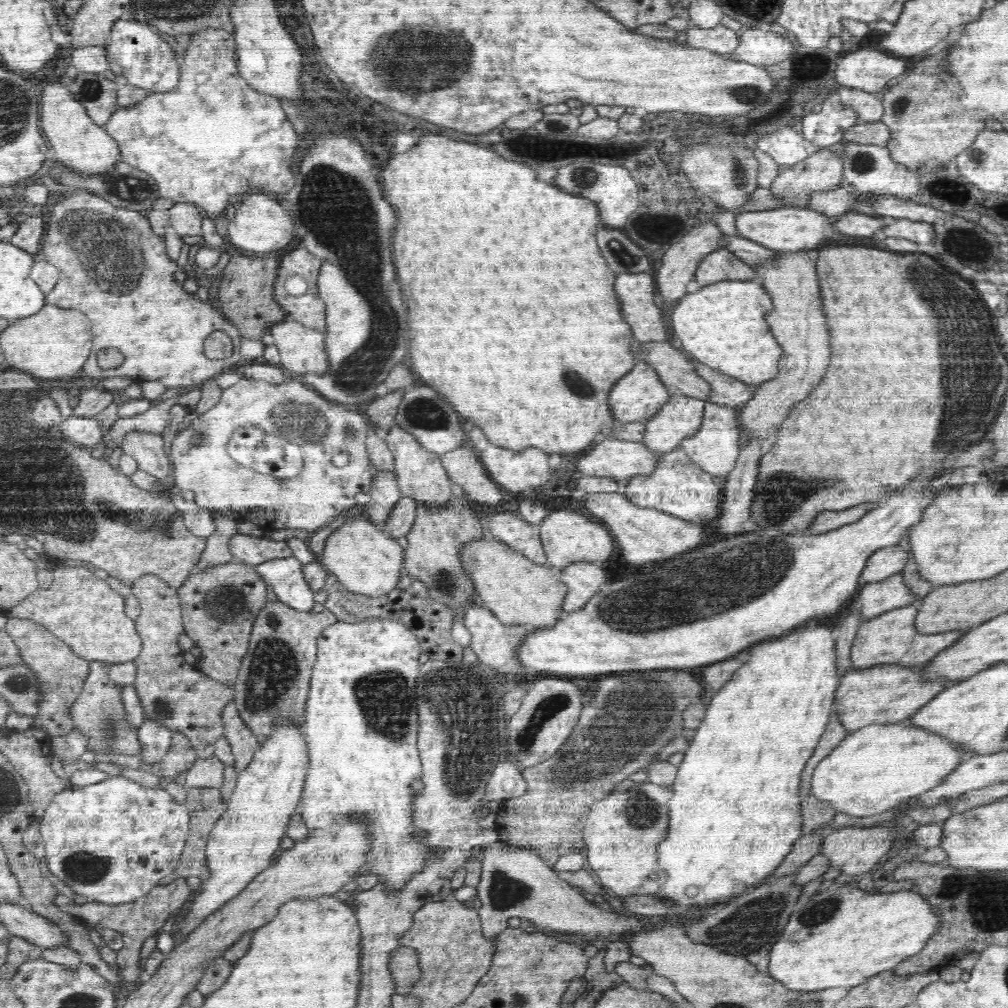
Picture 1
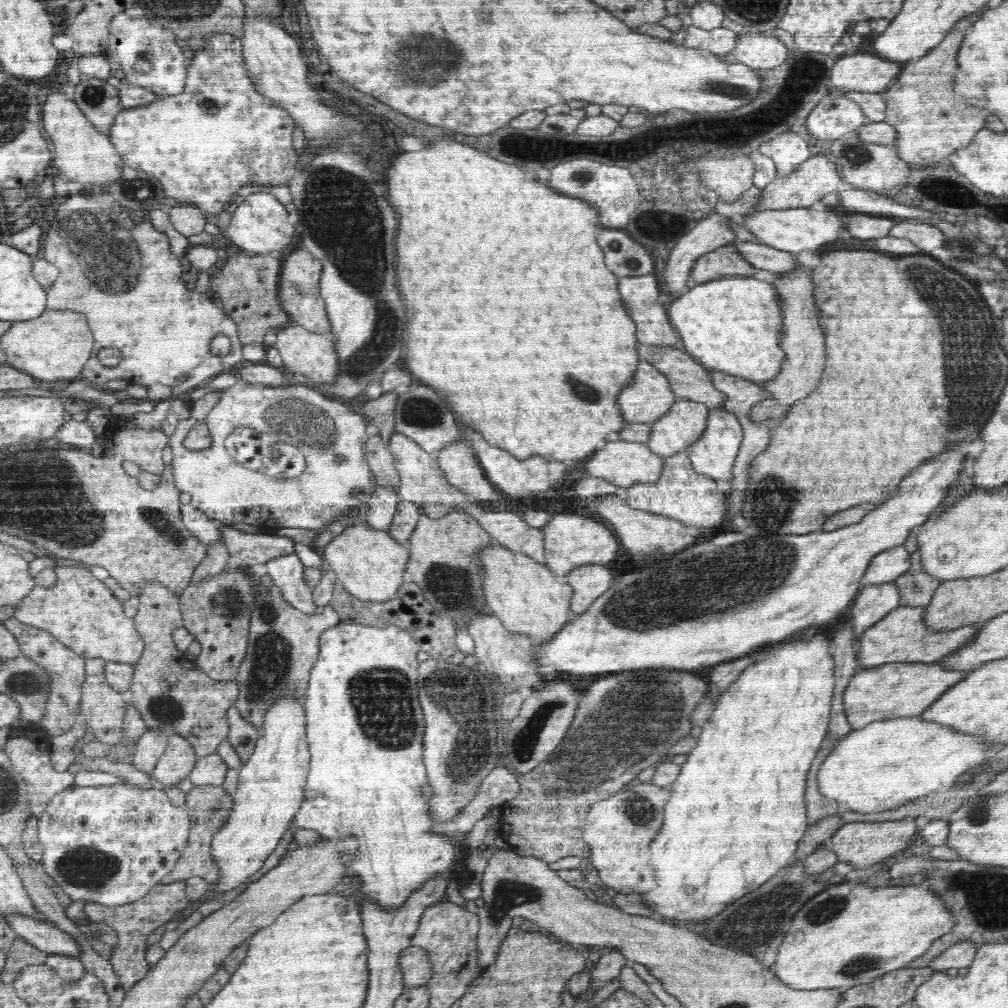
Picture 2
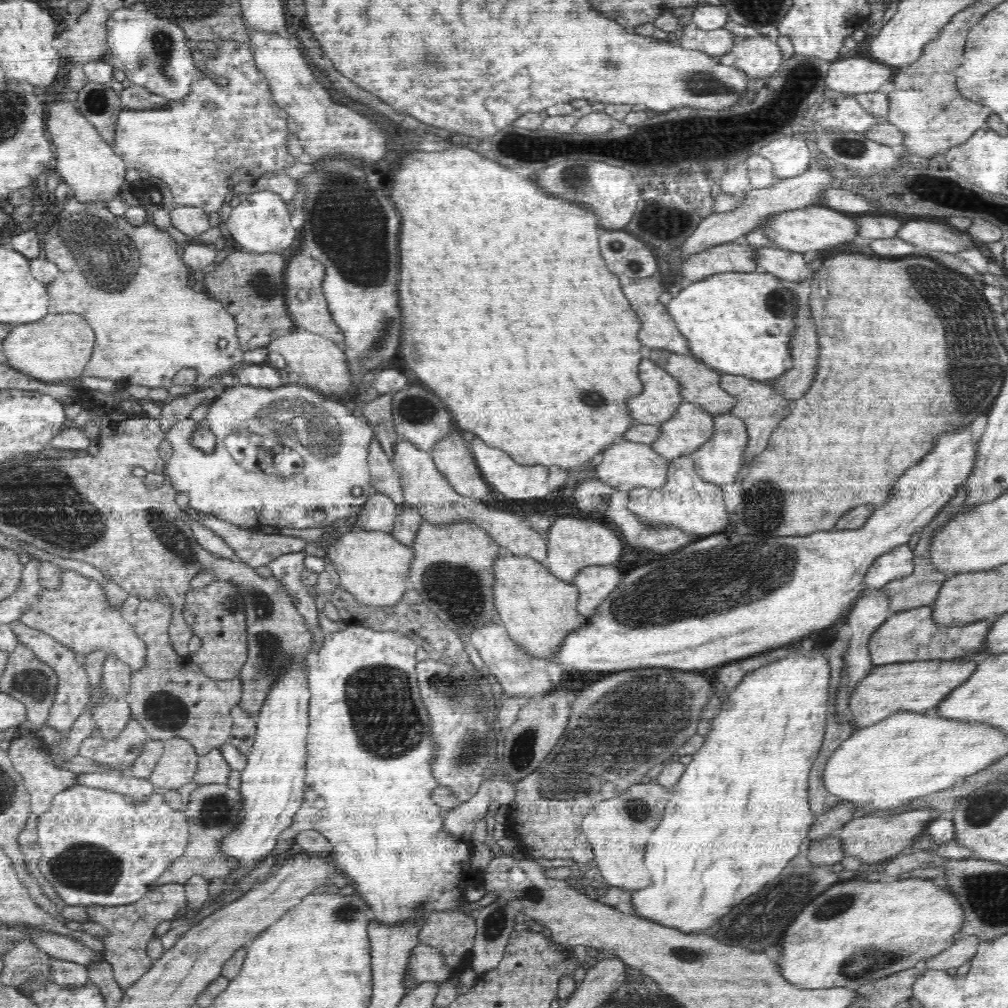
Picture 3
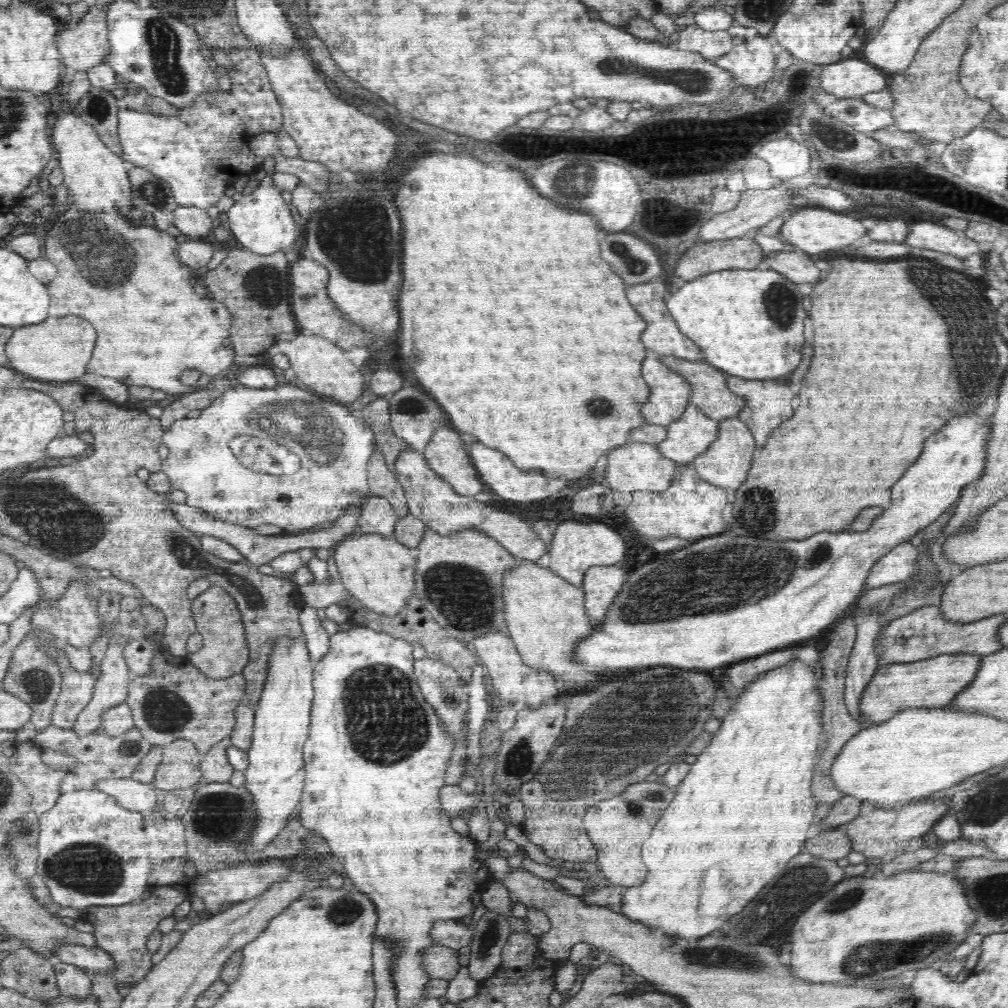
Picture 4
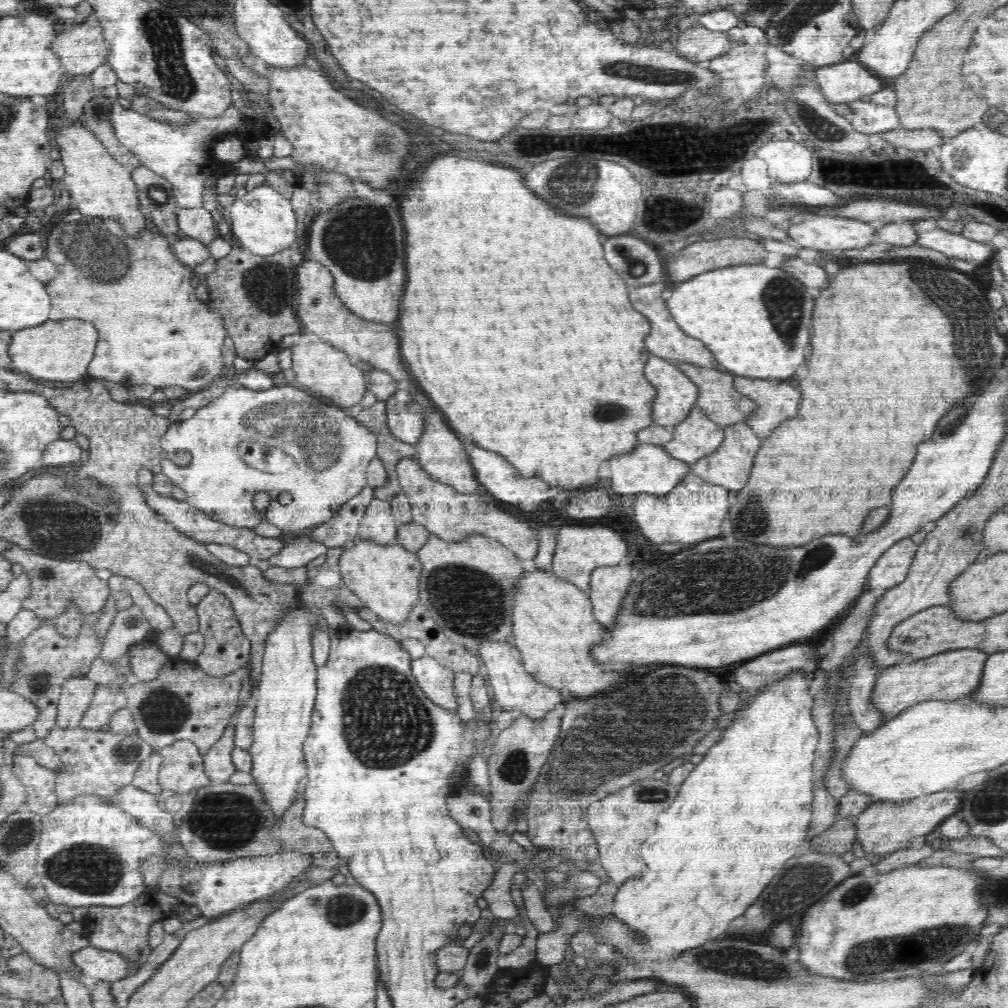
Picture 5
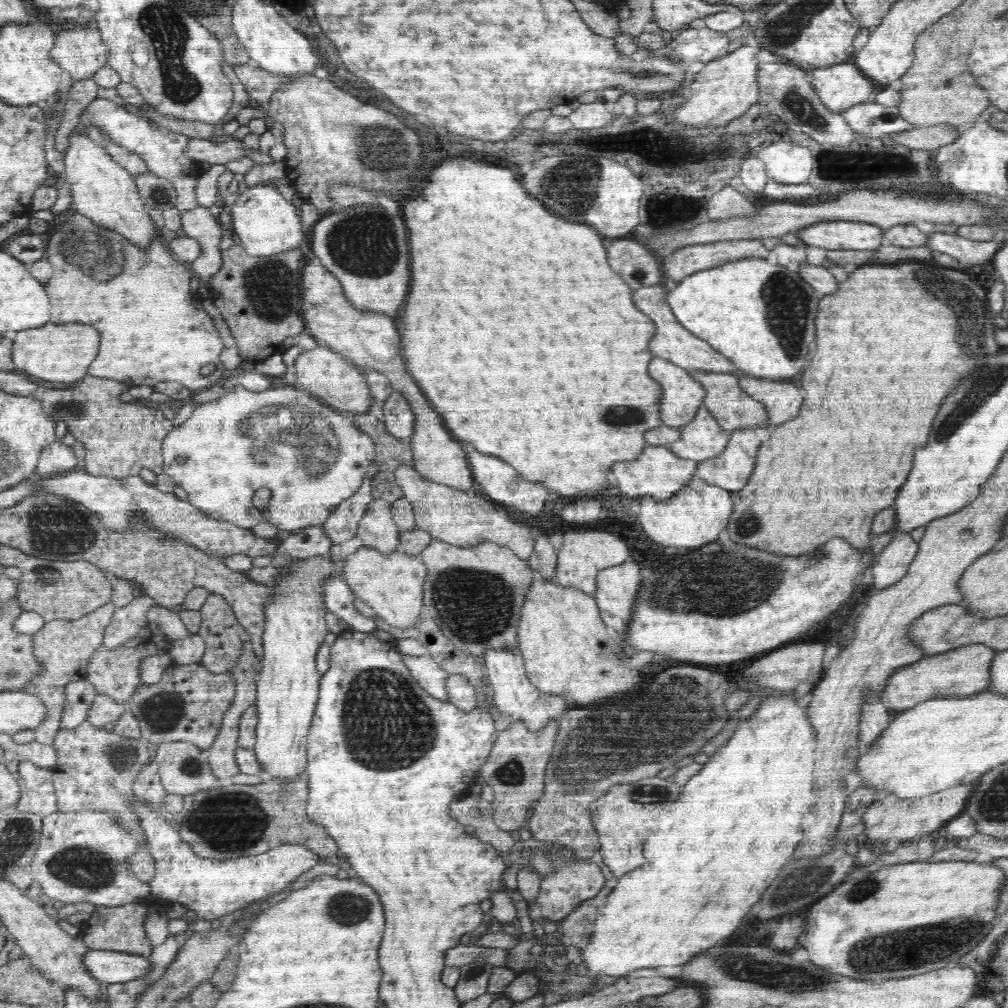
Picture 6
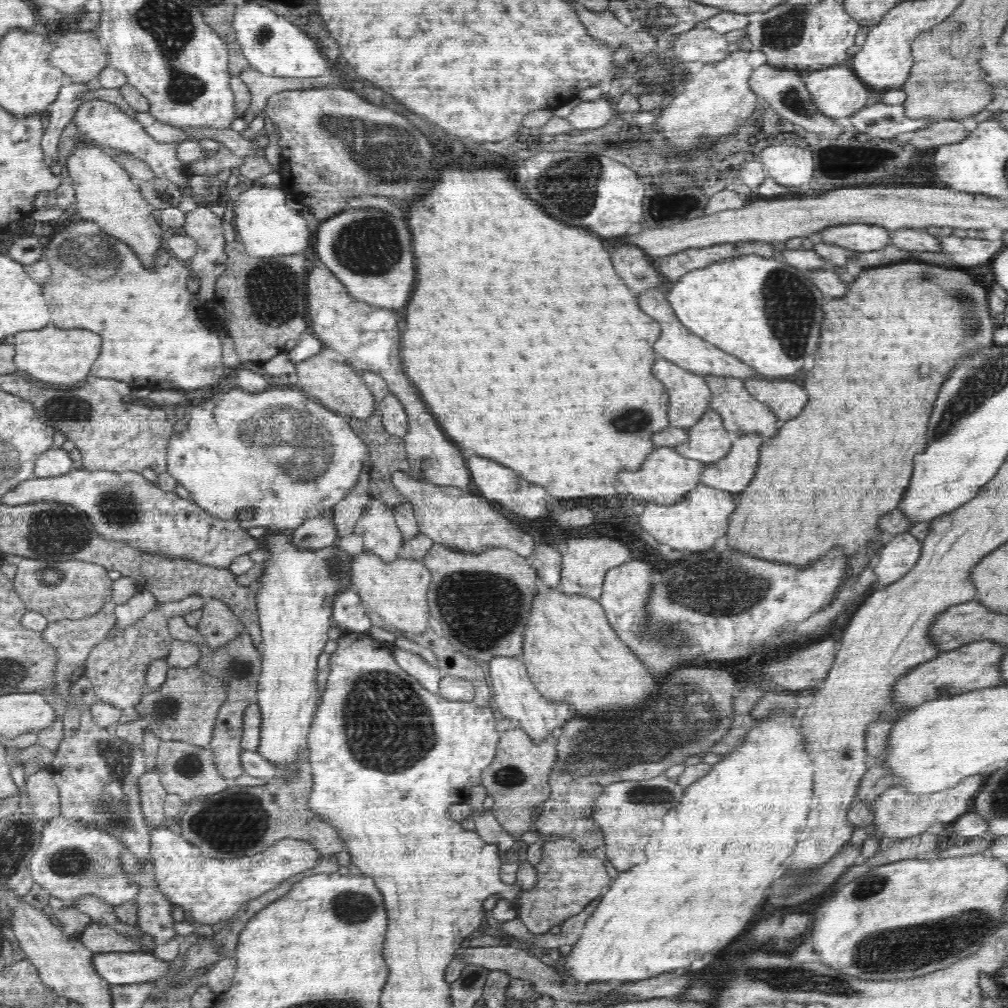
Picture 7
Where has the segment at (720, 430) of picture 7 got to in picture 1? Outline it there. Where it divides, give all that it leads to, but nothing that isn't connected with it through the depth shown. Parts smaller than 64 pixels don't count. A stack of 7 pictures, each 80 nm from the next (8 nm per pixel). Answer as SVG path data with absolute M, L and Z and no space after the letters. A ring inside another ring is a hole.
M672 395L645 424L642 442L655 453L667 453L681 446L682 440L699 428L704 414L703 400Z

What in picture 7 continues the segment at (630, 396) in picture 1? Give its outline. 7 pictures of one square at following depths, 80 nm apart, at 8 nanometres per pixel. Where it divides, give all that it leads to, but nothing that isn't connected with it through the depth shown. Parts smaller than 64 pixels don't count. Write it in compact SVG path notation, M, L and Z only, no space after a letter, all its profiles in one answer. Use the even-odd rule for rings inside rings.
M662 358L654 361L651 371L669 394L669 426L687 429L696 424L712 400L705 378Z

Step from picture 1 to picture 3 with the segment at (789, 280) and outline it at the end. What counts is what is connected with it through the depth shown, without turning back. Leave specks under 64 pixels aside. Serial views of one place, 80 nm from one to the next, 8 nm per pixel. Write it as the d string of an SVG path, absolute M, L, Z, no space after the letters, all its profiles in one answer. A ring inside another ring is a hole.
M798 302L796 330L794 330L794 338L790 340L794 366L790 370L785 370L781 377L770 381L773 389L792 403L796 398L802 398L806 390L810 390L810 386L814 384L816 366L818 366L818 334L816 334L812 316L804 308L806 306Z

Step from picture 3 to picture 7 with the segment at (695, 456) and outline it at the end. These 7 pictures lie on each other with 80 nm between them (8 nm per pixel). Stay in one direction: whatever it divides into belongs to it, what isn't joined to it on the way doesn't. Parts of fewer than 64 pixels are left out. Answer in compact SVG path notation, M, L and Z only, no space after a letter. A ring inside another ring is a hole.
M758 433L739 436L724 458L706 465L700 483L726 493L741 493L758 470L760 447L764 437Z

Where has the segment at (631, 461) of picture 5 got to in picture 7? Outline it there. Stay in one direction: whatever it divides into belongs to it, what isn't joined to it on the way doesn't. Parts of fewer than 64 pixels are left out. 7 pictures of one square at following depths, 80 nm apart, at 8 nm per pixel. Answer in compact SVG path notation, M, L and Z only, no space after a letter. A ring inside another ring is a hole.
M655 447L645 458L640 470L624 470L618 474L617 480L628 490L636 503L642 505L658 504L672 506L682 502L686 494L692 492L700 484L700 474L706 470L706 464L691 458L684 458L675 447Z

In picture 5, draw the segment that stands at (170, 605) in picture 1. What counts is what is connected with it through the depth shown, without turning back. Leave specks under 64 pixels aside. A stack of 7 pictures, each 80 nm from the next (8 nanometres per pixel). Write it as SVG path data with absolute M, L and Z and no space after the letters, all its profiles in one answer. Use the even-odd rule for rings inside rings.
M180 656L166 659L154 680L132 683L125 688L127 709L131 712L136 723L137 734L154 751L170 746L177 740L188 739L195 744L203 756L206 755L209 748L212 748L218 739L222 738L226 726L235 721L234 716L239 711L242 680L248 672L248 668L242 667L232 674L226 674L226 676L208 676L193 662L186 661Z

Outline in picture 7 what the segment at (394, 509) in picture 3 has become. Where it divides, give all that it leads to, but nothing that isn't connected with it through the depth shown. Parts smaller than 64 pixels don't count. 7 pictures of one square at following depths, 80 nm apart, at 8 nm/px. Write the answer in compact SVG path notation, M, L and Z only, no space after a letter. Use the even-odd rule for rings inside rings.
M372 499L355 526L355 534L364 541L364 552L392 562L403 551L404 538L397 528L393 510Z

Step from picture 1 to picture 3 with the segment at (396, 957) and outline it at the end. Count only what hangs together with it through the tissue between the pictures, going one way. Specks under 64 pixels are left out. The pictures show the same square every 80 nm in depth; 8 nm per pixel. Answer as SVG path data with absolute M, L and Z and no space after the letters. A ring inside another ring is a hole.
M417 945L407 963L414 983L442 982L450 978L452 969L446 967L440 951L425 945Z

